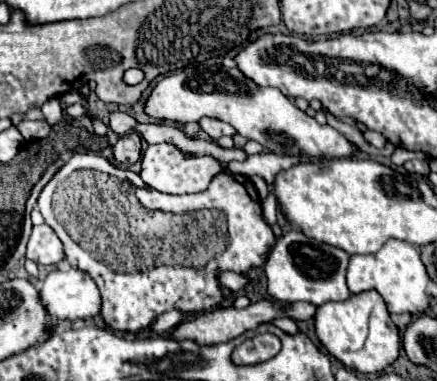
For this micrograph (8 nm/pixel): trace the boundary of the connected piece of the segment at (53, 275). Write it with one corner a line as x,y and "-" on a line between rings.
61,267
51,271
41,289
39,301
53,319
87,319
101,313
101,295
95,281
79,269

